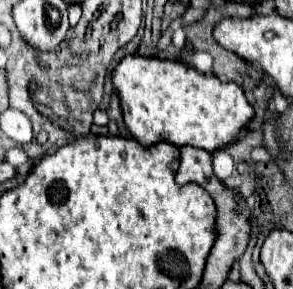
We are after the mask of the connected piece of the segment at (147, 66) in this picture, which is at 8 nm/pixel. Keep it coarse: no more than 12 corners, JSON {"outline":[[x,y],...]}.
{"outline":[[178,60],[114,70],[142,146],[224,148],[254,118],[242,88]]}

